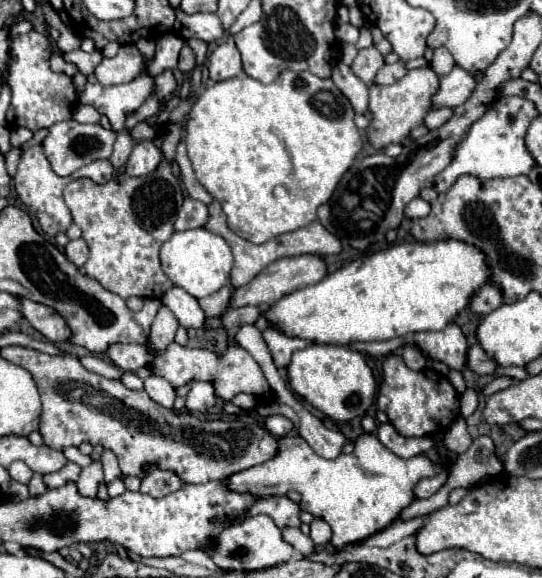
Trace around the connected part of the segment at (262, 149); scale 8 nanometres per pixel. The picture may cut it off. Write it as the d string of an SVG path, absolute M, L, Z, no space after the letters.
M283 70L277 80L273 80L271 84L263 84L259 80L253 80L249 76L235 76L235 78L229 78L229 80L223 80L223 82L217 82L209 88L205 88L203 96L197 98L193 110L189 112L189 118L187 118L187 154L189 154L189 160L193 164L193 170L195 170L195 176L197 180L205 186L205 190L217 198L223 206L223 212L227 216L227 224L229 228L239 234L241 238L245 240L251 240L255 244L263 244L279 234L285 234L285 232L291 232L291 230L297 230L301 226L307 226L311 224L313 220L317 220L317 208L321 204L325 204L333 190L337 188L339 180L343 178L343 174L349 170L349 166L353 164L353 160L357 158L357 154L361 152L363 148L363 140L361 140L361 132L357 130L355 126L355 112L353 112L353 106L351 102L343 96L343 92L333 84L331 78L319 78L315 74L311 74L309 70L303 70L303 72L293 72L293 70Z

